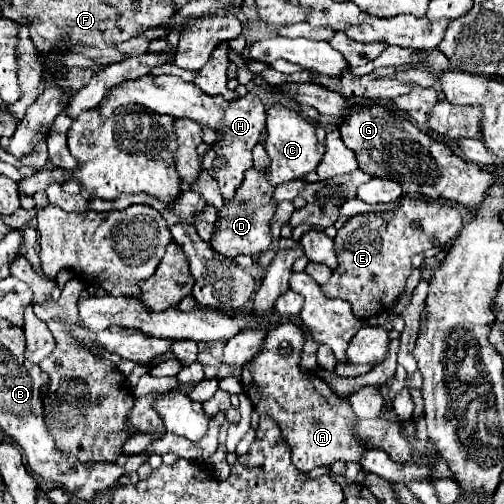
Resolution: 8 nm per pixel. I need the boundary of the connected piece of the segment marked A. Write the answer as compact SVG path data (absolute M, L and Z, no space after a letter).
M283 322L271 328L257 356L243 366L241 382L245 394L251 398L257 414L269 416L277 422L291 448L291 462L297 470L311 472L315 468L329 466L335 460L359 462L367 448L355 440L353 432L349 432L349 420L357 420L357 416L351 406L333 394L317 374L303 374L297 368L303 342L305 336L293 322Z

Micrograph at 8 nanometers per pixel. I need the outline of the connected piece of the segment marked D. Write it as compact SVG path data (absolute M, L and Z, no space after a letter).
M259 142L253 148L253 162L255 162L255 166L245 172L245 180L237 188L235 196L231 200L225 200L223 208L219 212L217 230L211 238L211 248L213 248L213 252L217 252L221 256L239 256L239 254L257 256L257 254L265 252L273 242L269 224L277 210L277 202L273 200L275 186L269 184L269 180L267 180L269 156L263 148L263 142Z

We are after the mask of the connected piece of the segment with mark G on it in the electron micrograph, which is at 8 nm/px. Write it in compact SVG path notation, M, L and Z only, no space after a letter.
M355 106L339 126L339 132L343 142L357 154L357 162L363 172L399 182L405 196L453 200L465 206L471 214L477 214L477 208L495 184L491 170L457 156L449 146L425 136L425 132L405 120L405 116L391 112L385 106Z

